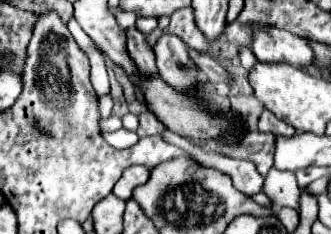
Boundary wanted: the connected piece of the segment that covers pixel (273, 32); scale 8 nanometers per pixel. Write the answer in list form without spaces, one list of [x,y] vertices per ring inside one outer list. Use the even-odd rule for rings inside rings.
[[[276,26],[254,28],[250,50],[260,62],[288,62],[298,68],[314,62],[314,52],[304,38]]]

